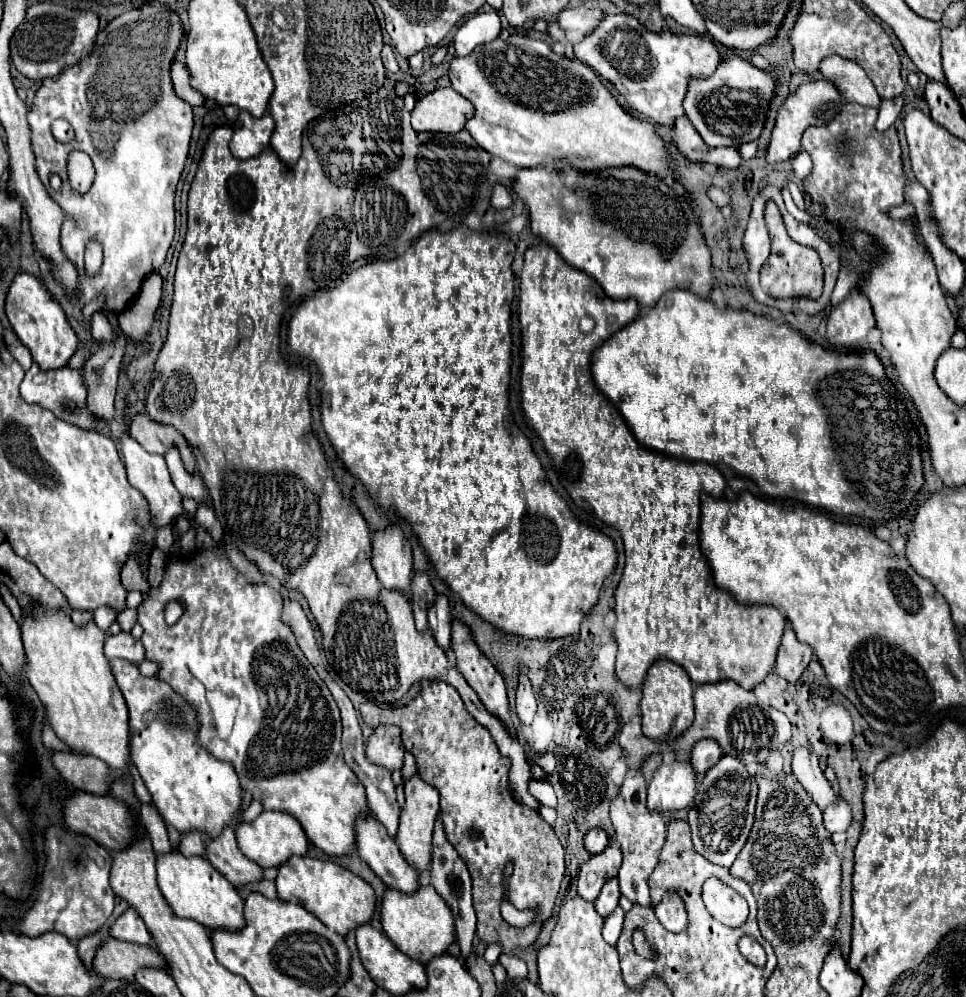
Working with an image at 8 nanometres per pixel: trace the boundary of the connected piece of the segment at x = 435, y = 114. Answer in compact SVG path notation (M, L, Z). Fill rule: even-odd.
M437 88L415 104L411 124L415 132L455 134L473 116L473 104L453 88Z

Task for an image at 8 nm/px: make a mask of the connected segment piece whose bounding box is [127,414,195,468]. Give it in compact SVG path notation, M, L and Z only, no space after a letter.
M137 414L127 424L129 424L129 434L149 454L165 456L165 448L169 448L169 444L181 444L181 458L185 460L185 466L195 468L195 458L193 458L193 452L191 452L187 440L185 440L185 436L181 436L173 426L157 424L147 414Z

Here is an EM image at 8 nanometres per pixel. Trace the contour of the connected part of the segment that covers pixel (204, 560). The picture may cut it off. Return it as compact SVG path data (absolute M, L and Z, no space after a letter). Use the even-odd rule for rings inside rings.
M193 552L193 556L189 560L173 560L167 564L165 568L165 578L161 582L161 586L157 590L149 590L147 594L143 594L145 600L143 604L137 608L139 610L139 624L143 626L143 636L141 636L141 642L145 646L145 652L147 652L147 660L153 660L153 662L159 662L161 664L161 670L157 674L157 678L165 680L167 684L173 686L175 692L179 692L183 698L187 698L195 708L197 708L197 716L199 716L199 742L213 754L217 756L219 760L227 760L233 764L233 768L237 770L237 776L241 778L241 788L245 792L251 792L253 798L261 798L263 800L263 806L265 810L283 810L283 812L289 812L293 814L303 830L307 832L307 838L319 848L323 850L325 854L329 856L349 856L353 854L355 850L355 824L359 818L365 818L371 814L369 806L367 806L367 800L365 800L365 788L363 784L357 780L357 776L353 776L353 770L345 764L343 760L343 752L341 752L341 716L339 716L339 708L333 700L333 696L329 694L329 690L325 688L325 682L319 678L319 674L315 672L315 668L307 662L307 658L301 654L301 650L297 648L297 642L295 642L295 636L291 632L291 628L287 624L281 622L281 596L279 592L275 592L269 584L263 584L263 586L251 586L241 574L237 574L237 570L229 564L229 560L223 556L223 554L213 554L213 552ZM177 598L183 598L187 602L187 612L179 618L177 624L173 626L167 626L165 624L165 616L163 616L163 606L167 600L177 600ZM209 690L221 690L225 696L233 696L233 700L237 702L237 710L235 710L235 720L233 720L233 728L229 730L227 736L221 736L219 734L219 728L217 728L217 720L215 720L215 714L209 706L209 700L207 700L207 692Z

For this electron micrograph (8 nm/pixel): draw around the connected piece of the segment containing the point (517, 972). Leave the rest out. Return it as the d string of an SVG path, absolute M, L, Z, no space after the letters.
M503 954L499 958L499 962L505 966L509 978L525 978L527 976L527 966L525 966L525 962L519 956L515 956L515 954Z

